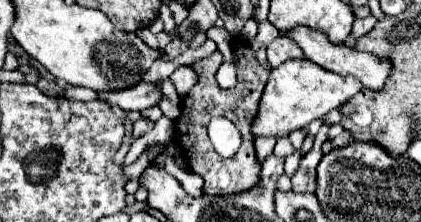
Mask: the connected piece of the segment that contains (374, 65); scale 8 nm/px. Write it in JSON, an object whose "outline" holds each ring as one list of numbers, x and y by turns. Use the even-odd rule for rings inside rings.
{"outline":[[296,29,294,33,286,33,288,37,292,37,298,45,302,45,302,51,306,55,306,59,312,59,314,63,318,63,320,67,338,73,338,75,354,75,356,79,362,81,364,87,368,89,380,89,390,73,390,63,386,59,378,59,370,53,362,53,356,51,354,47,348,45,330,45,330,41,326,41,326,37,322,37,322,33,314,33,314,29]]}

